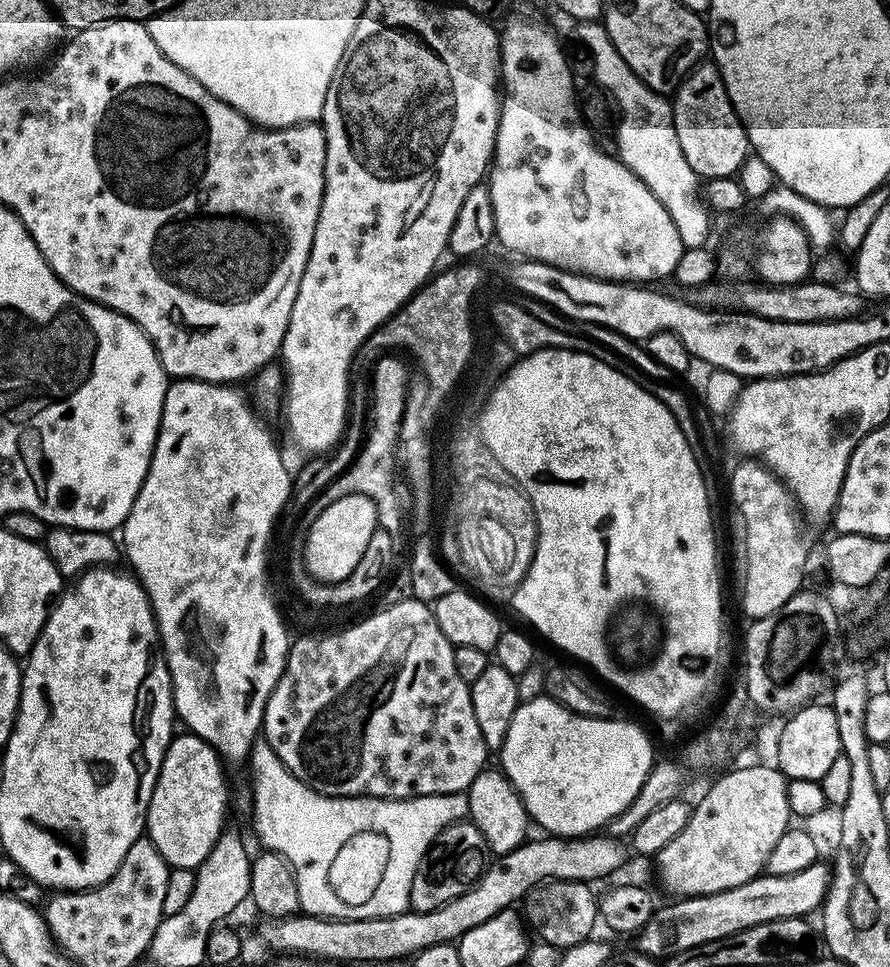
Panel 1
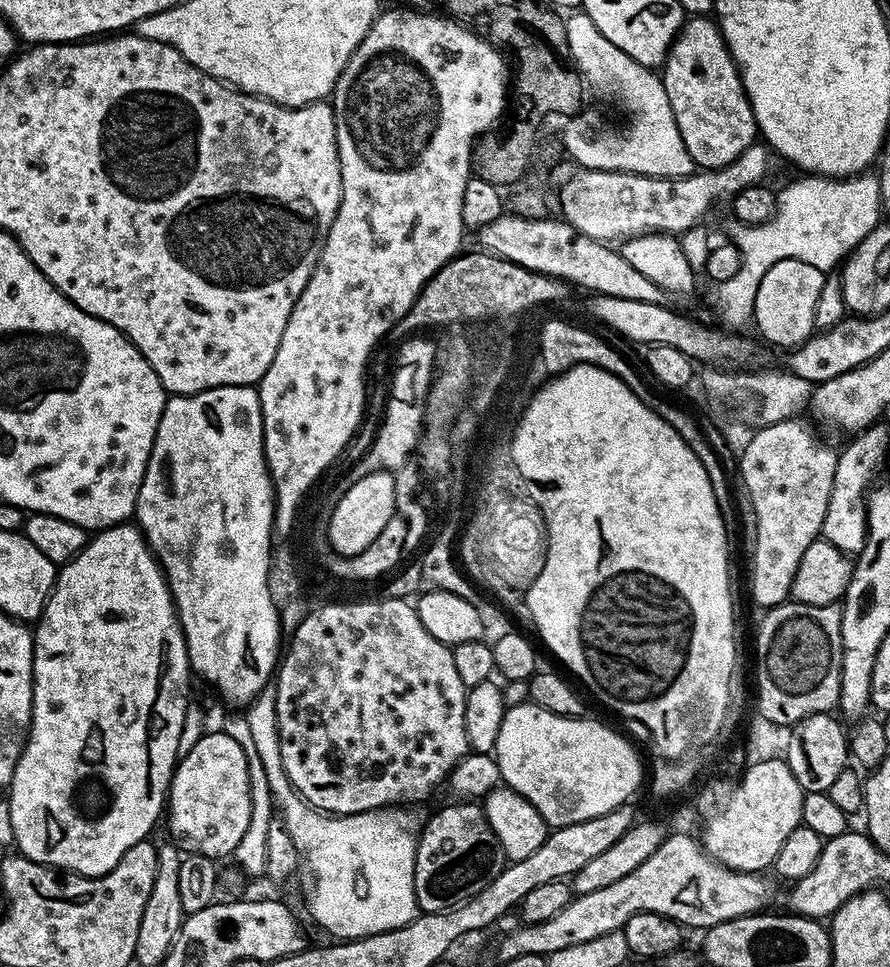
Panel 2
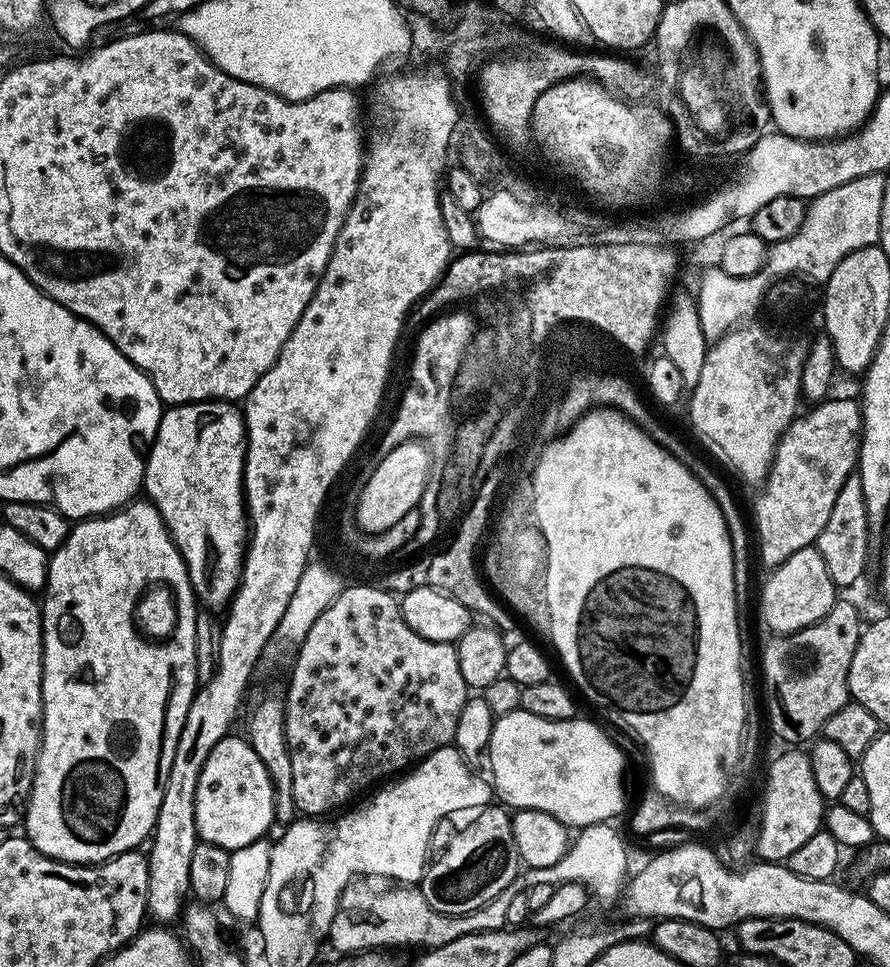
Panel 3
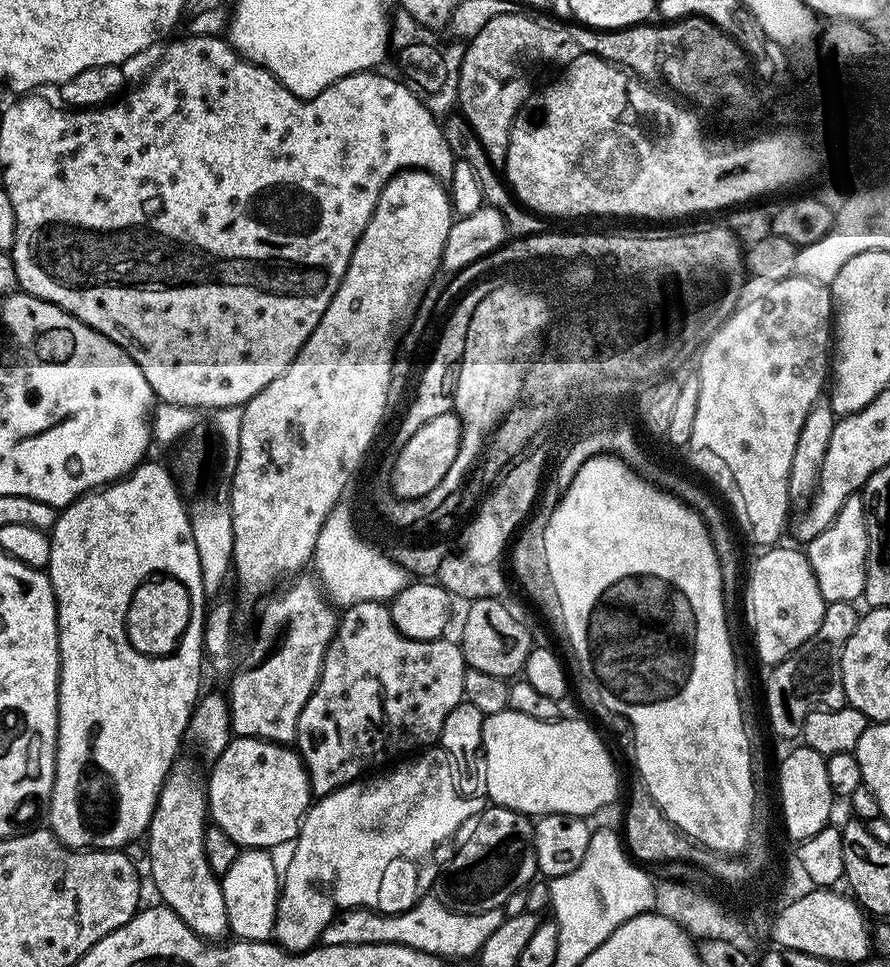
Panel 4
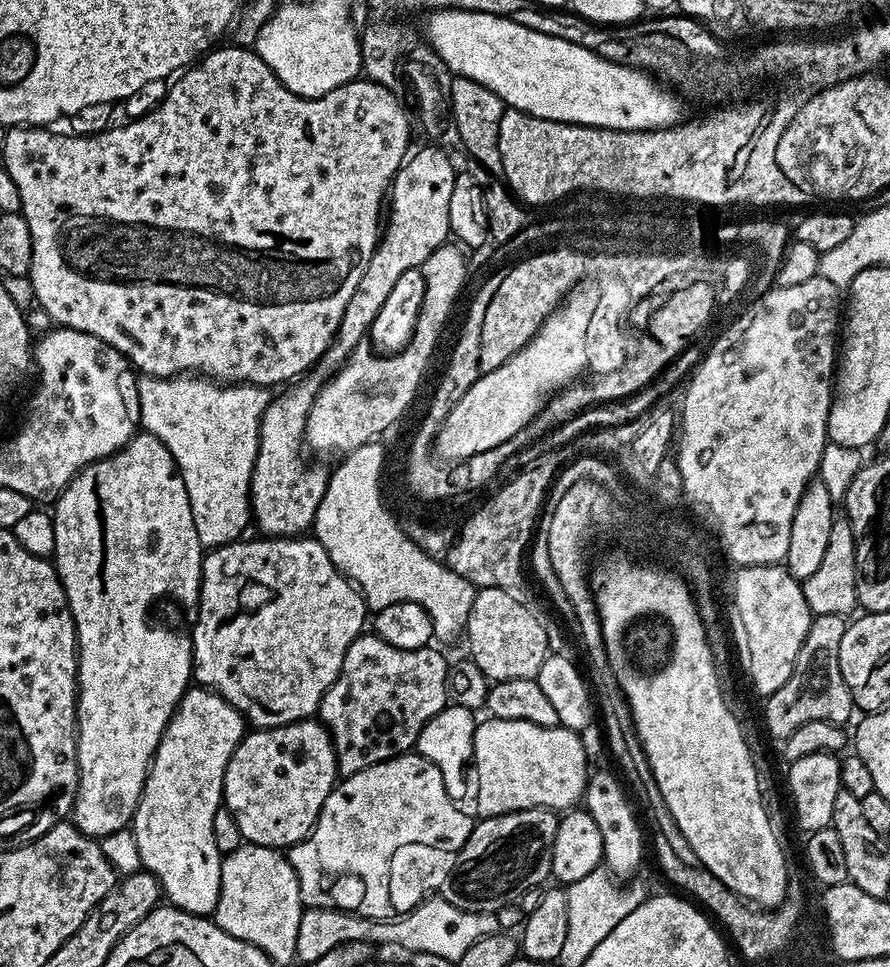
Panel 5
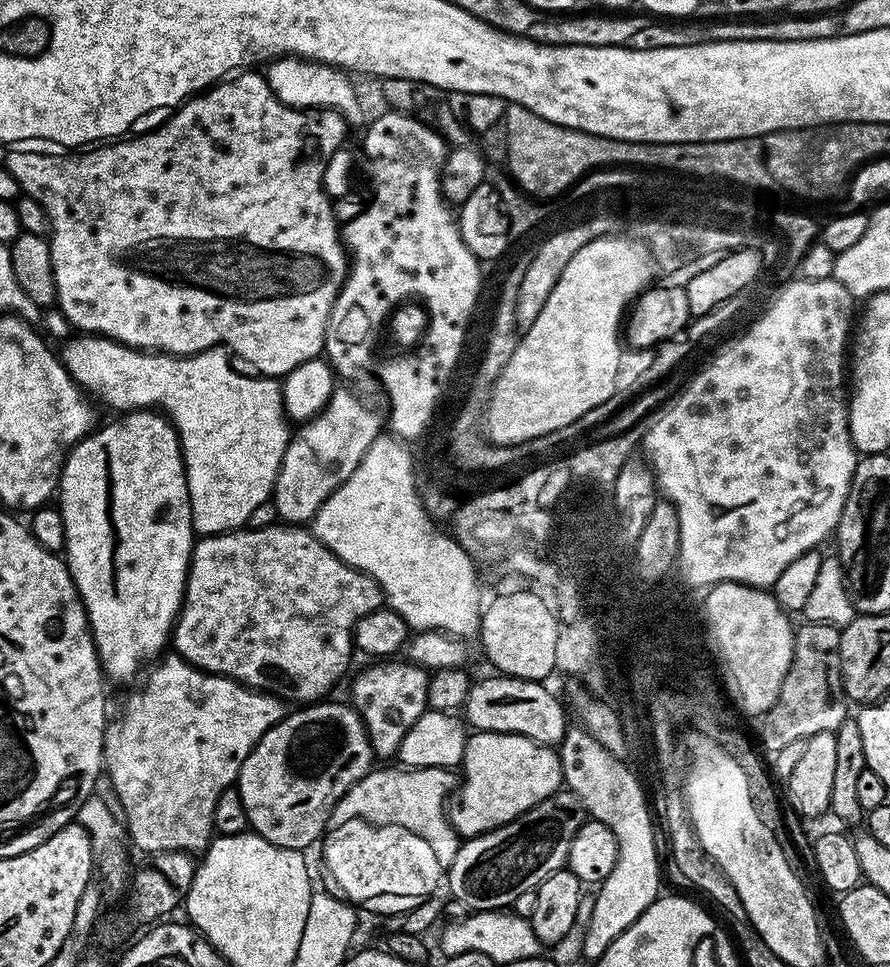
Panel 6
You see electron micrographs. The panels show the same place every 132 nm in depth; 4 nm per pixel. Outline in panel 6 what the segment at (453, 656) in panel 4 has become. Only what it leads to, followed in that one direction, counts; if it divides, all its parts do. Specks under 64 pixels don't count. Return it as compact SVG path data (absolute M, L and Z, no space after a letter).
M396 658L391 662L369 663L372 665L362 669L352 680L350 703L366 726L373 753L377 757L395 757L402 746L402 738L406 738L406 730L410 730L410 726L414 726L414 722L429 711L426 698L429 669L401 660Z

